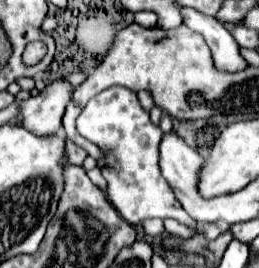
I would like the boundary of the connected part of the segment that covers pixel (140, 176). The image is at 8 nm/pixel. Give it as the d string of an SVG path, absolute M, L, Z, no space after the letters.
M122 86L100 92L88 102L76 124L78 132L86 140L102 146L102 150L106 152L106 156L98 160L98 168L108 182L106 194L110 202L126 222L142 226L142 222L152 218L174 218L191 227L196 226L182 204L178 204L172 188L168 186L168 180L160 172L160 142L164 134L150 122L148 112L140 108L134 92Z

